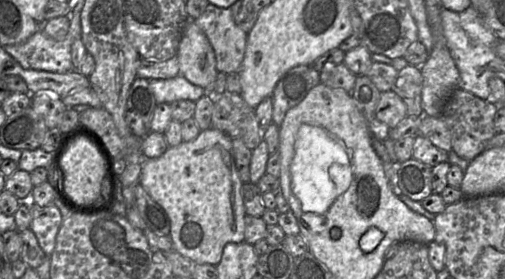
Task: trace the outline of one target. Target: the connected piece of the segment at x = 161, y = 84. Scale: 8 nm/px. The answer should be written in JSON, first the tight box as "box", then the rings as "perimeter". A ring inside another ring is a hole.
{"box":[149,74,208,104],"perimeter":[[[181,74],[170,79],[150,79],[149,84],[157,104],[171,104],[177,100],[196,102],[208,93],[204,88],[190,83]]]}

